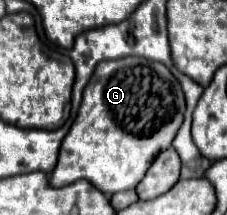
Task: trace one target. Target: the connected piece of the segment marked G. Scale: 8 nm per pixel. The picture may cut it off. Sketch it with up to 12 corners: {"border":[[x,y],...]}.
{"border":[[100,61],[50,187],[134,189],[184,119],[162,63]]}

